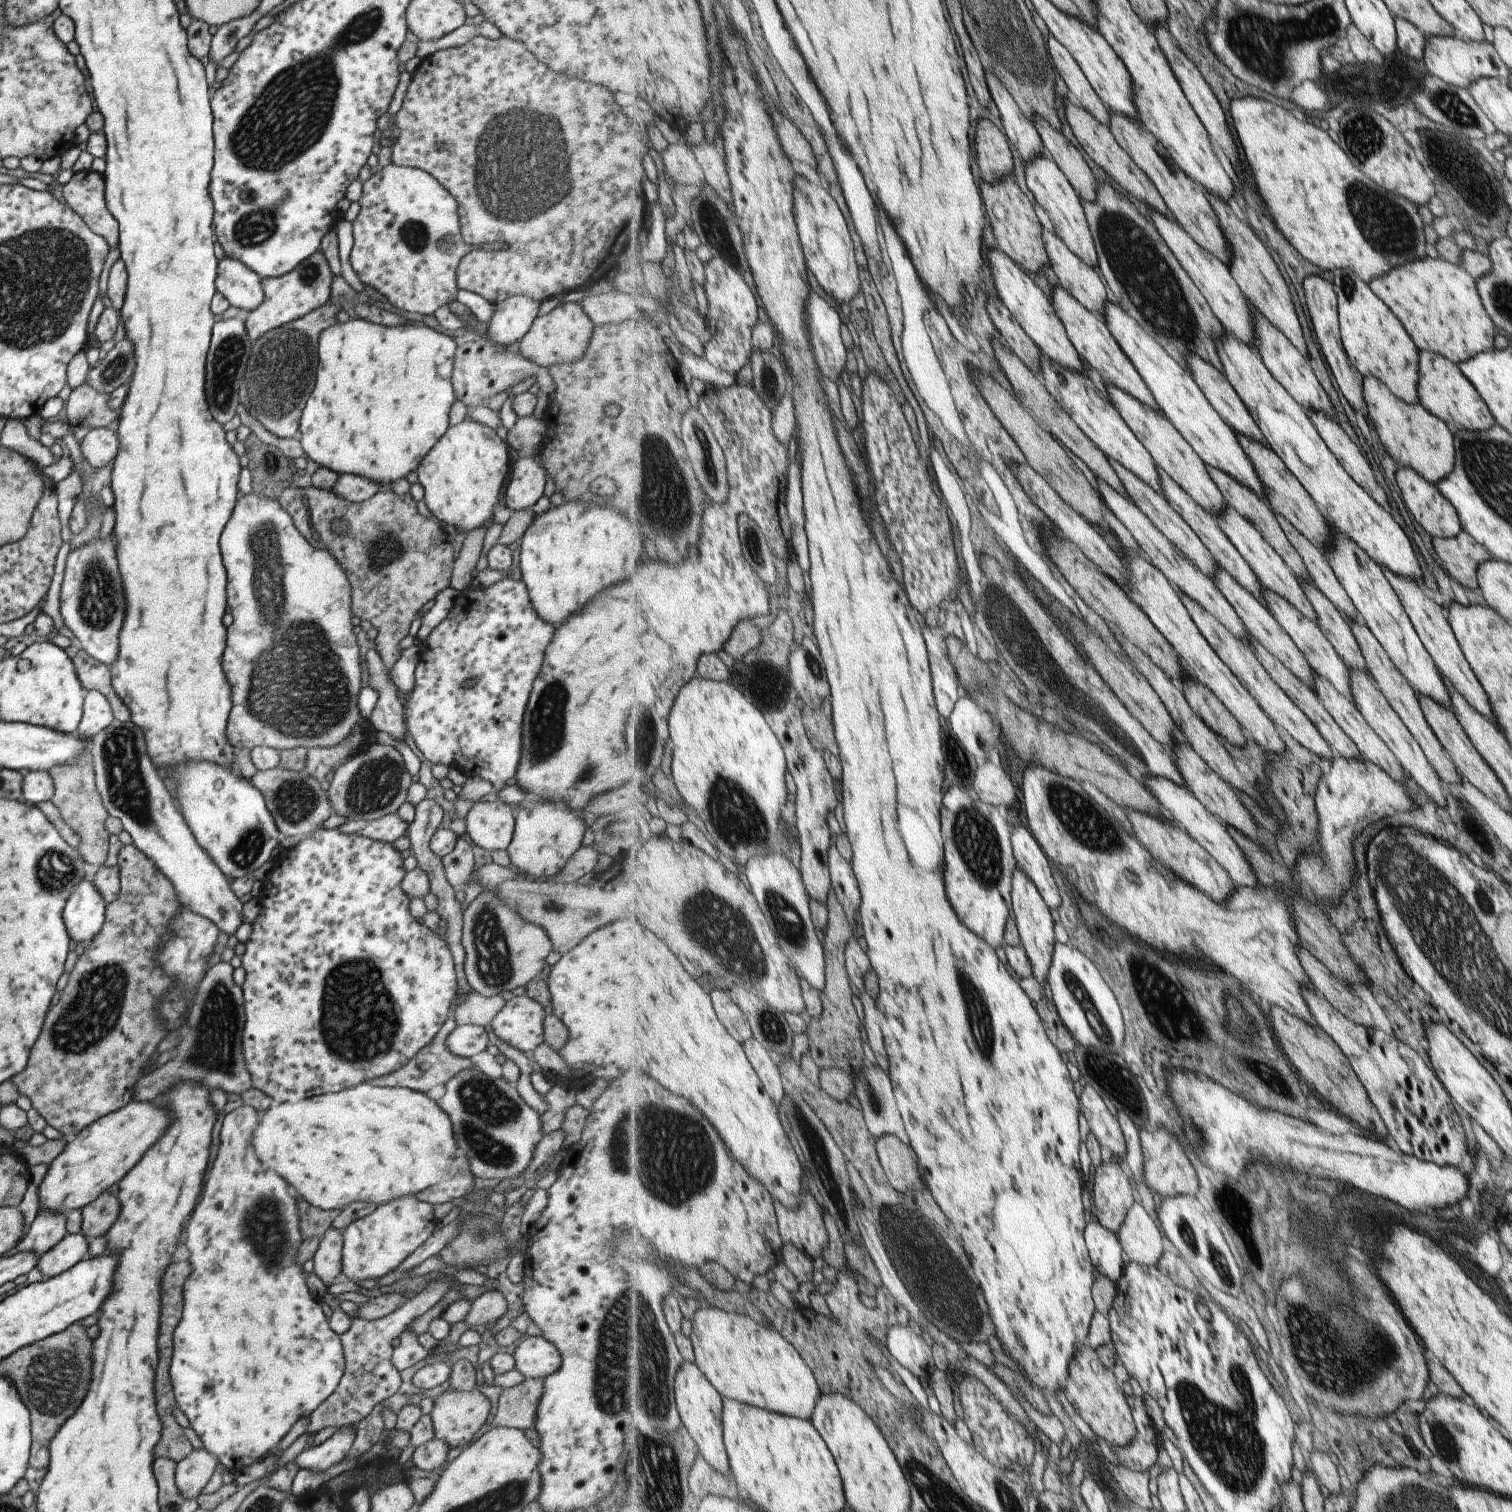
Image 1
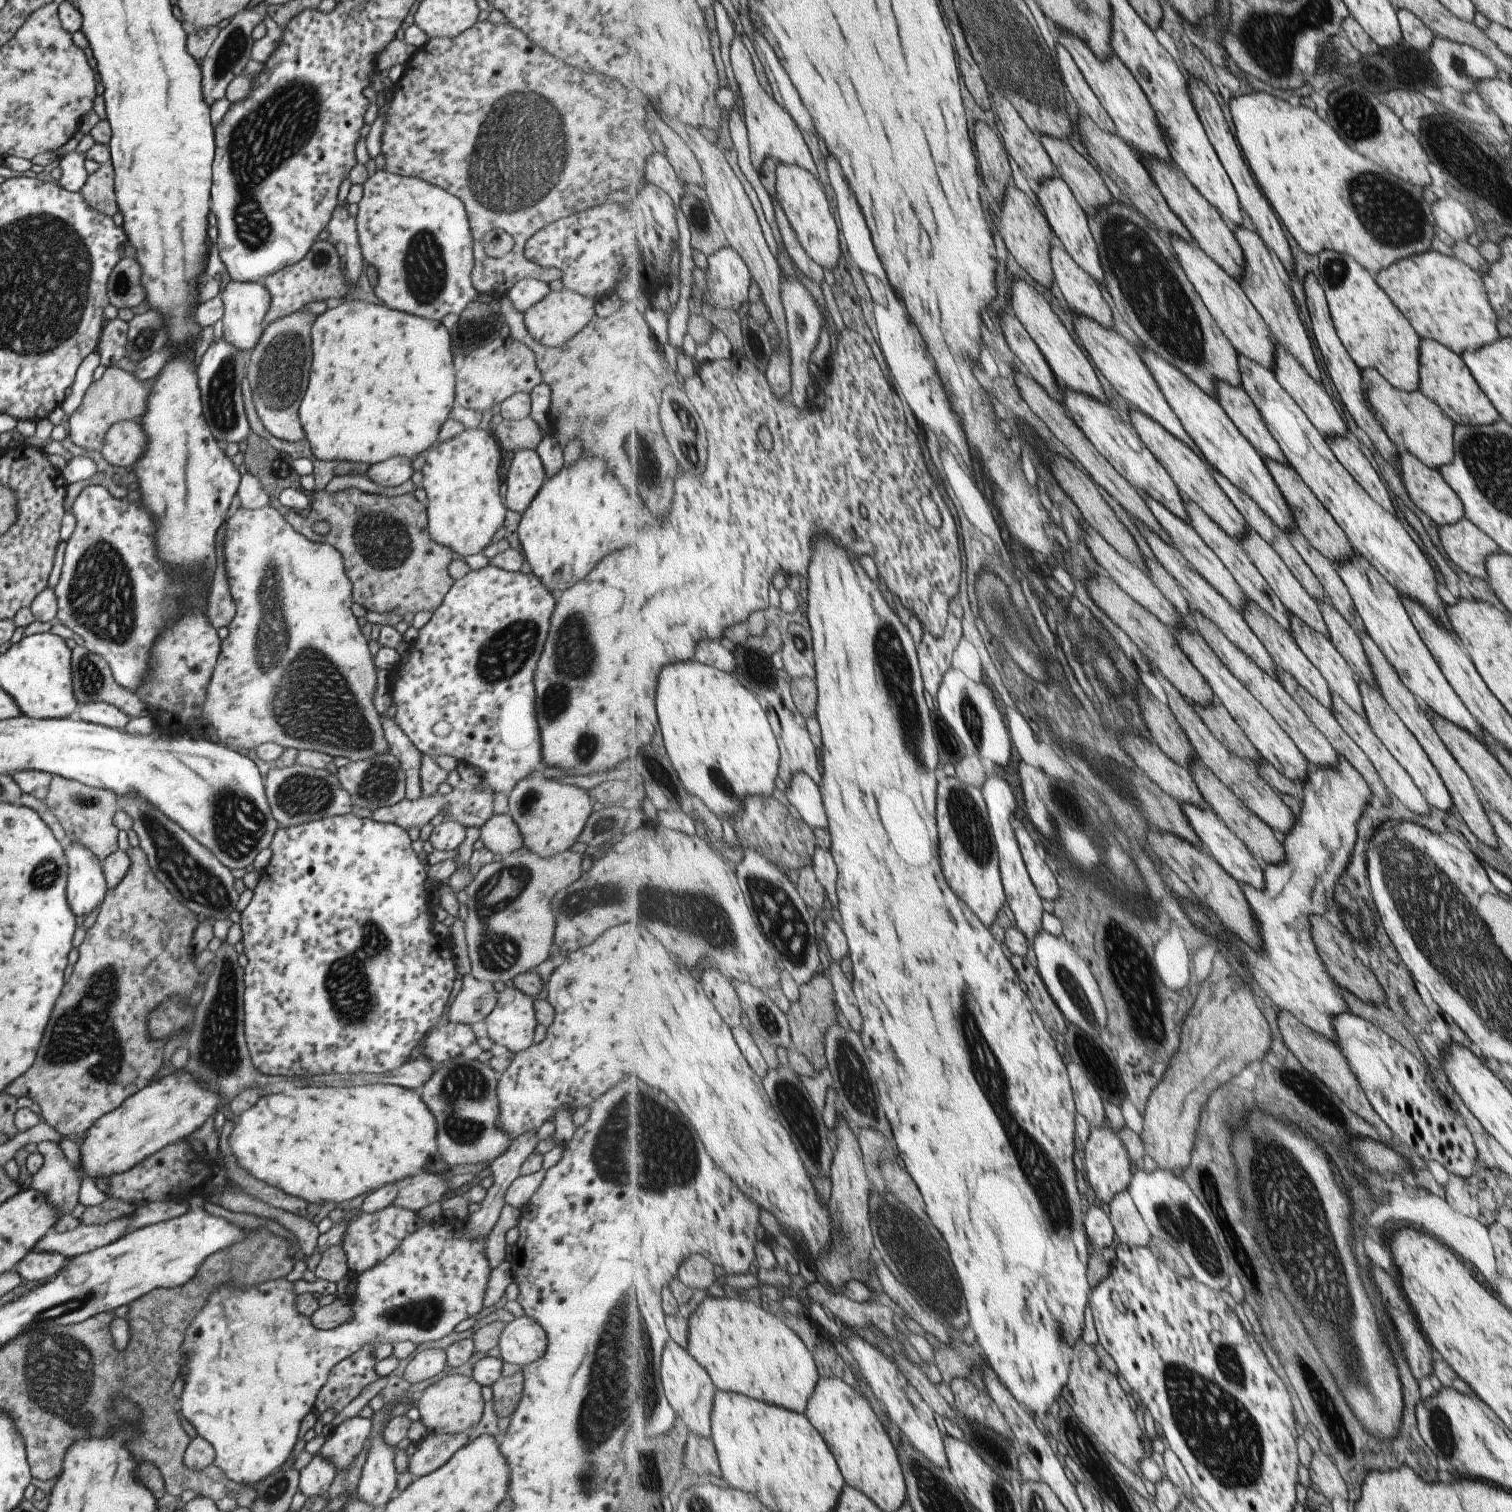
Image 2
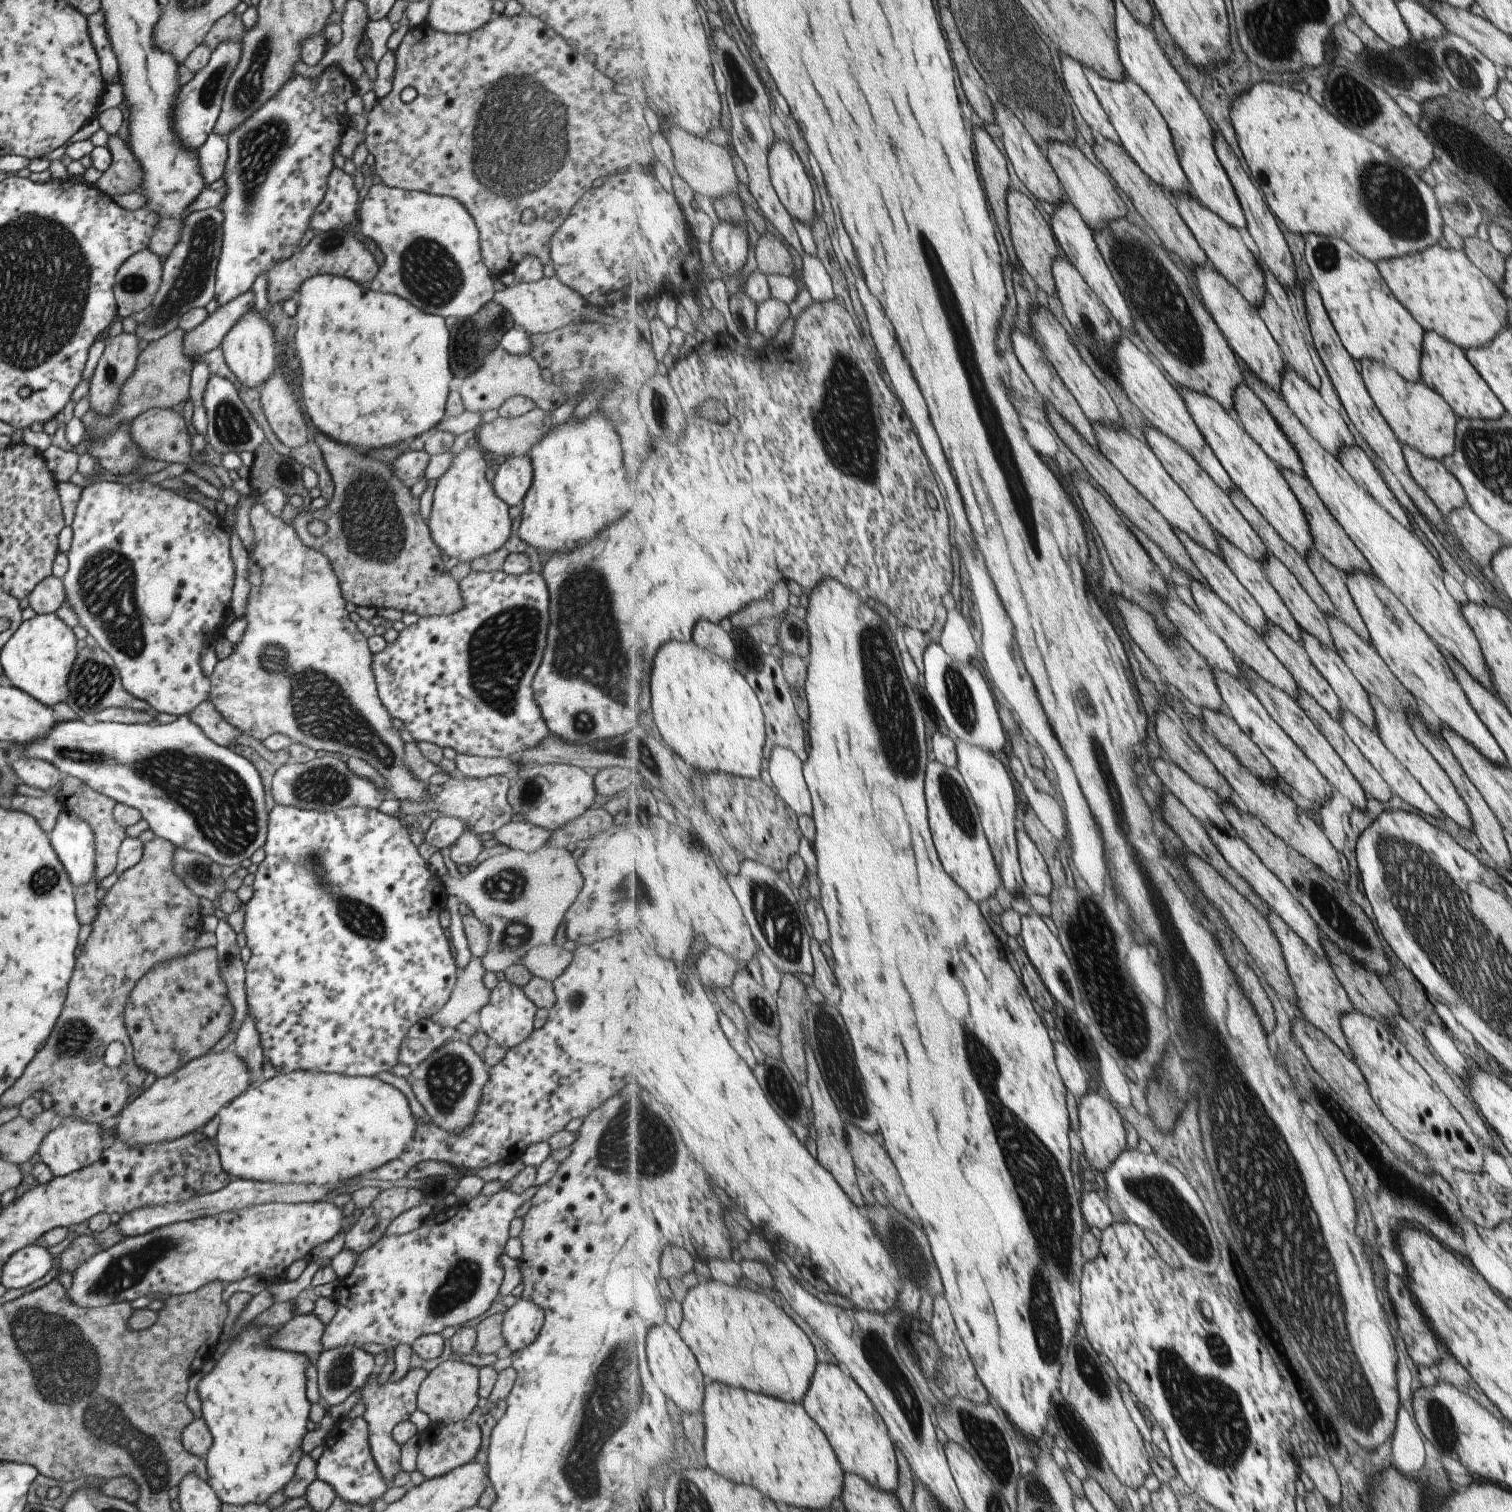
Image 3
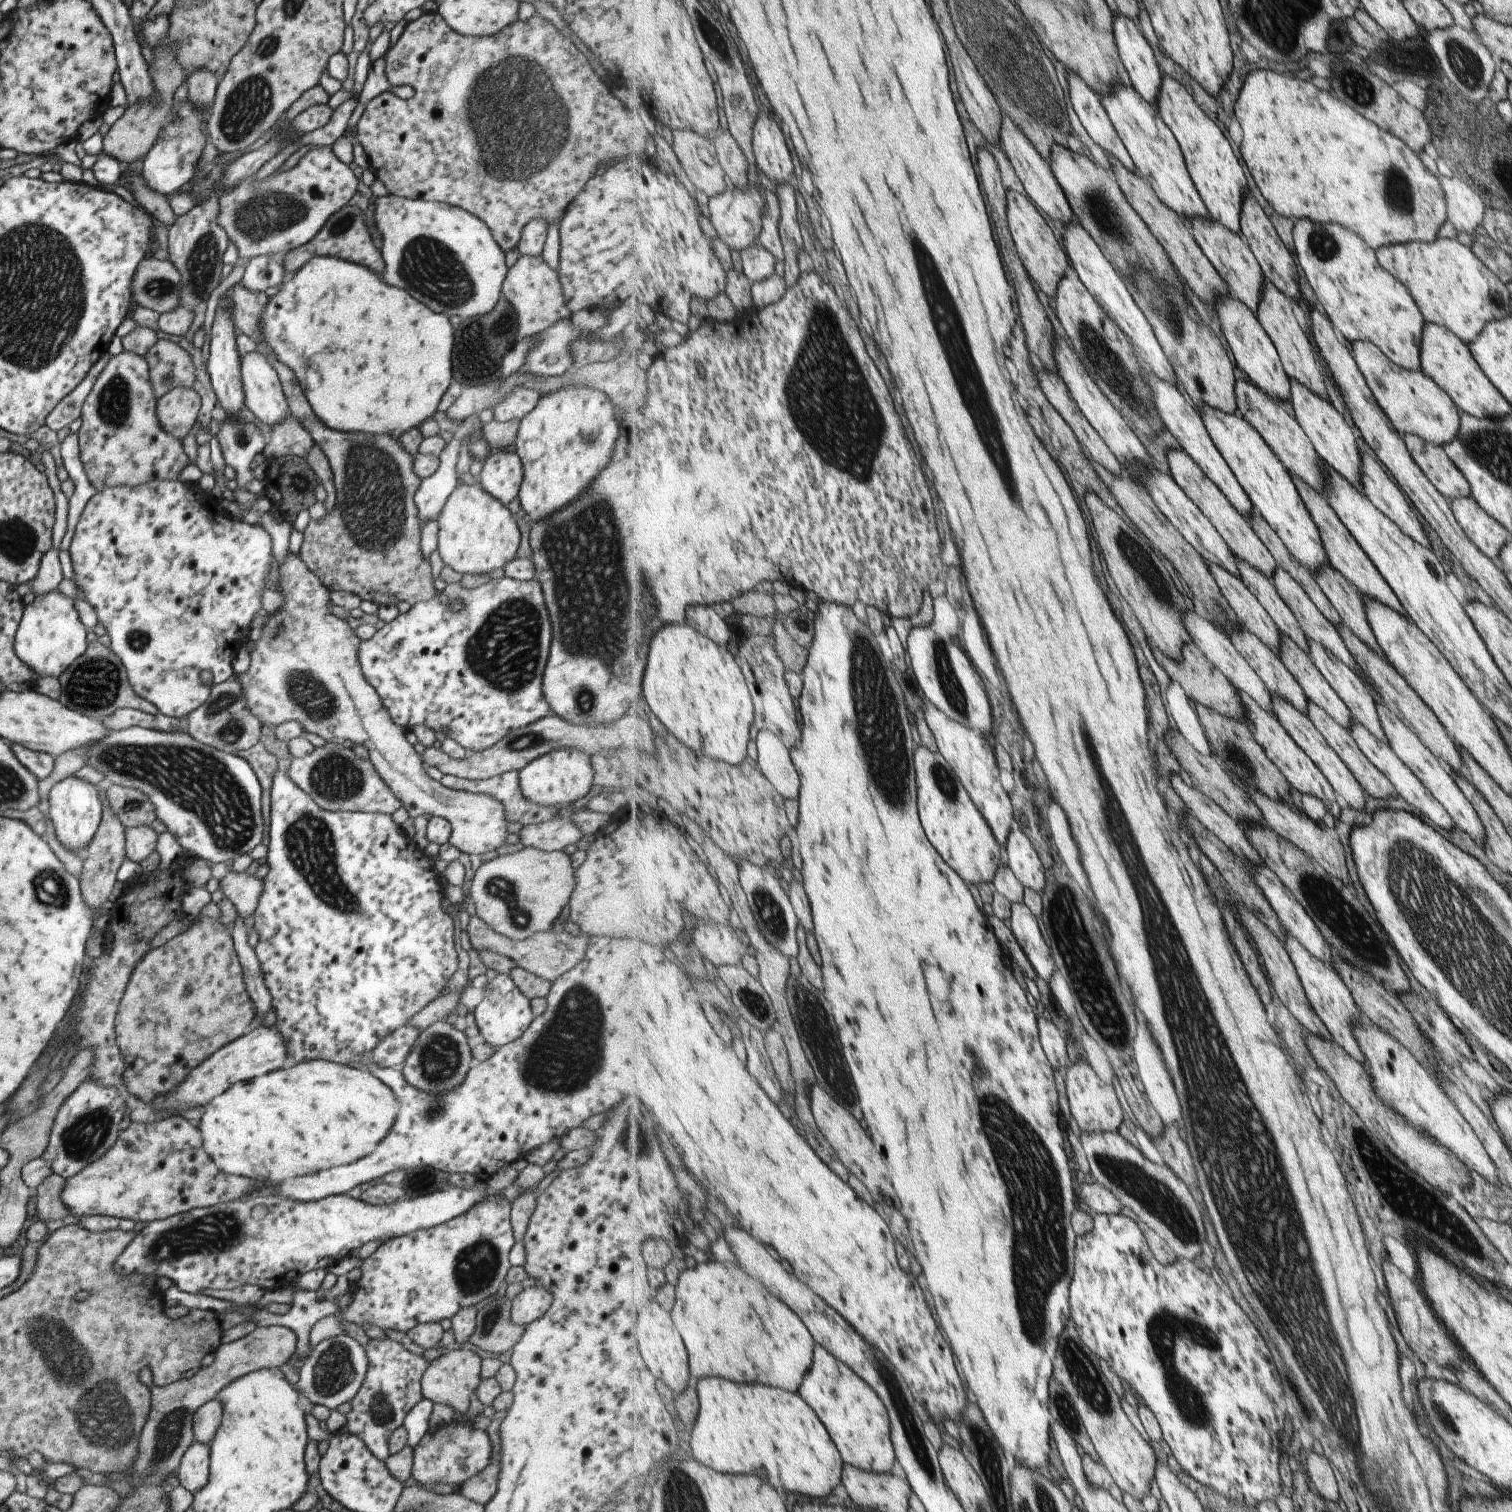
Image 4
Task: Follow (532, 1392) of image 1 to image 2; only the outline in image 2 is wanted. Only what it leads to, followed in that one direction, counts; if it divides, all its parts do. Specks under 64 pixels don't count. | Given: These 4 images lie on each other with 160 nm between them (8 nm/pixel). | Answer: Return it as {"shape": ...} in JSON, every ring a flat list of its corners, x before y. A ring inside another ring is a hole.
{"shape":[[503,1362,501,1377,491,1386,492,1409,497,1418,510,1418,522,1395,523,1377,521,1367,510,1362]]}

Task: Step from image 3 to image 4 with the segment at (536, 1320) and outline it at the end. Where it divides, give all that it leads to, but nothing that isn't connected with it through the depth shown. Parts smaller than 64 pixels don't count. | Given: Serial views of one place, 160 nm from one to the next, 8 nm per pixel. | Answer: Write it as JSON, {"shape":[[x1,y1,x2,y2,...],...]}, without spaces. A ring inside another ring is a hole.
{"shape":[[535,1284,523,1289,510,1300,510,1321,514,1325,526,1327,545,1314,551,1299,550,1292,543,1286]]}

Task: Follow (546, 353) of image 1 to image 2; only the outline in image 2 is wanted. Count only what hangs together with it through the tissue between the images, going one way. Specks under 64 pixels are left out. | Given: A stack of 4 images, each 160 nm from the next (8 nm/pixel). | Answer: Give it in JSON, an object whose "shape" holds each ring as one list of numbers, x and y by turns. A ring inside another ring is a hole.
{"shape":[[565,288,547,292,545,298,535,302,531,308,523,312,527,335,543,346,561,346,574,337,594,316,594,300,575,294]]}

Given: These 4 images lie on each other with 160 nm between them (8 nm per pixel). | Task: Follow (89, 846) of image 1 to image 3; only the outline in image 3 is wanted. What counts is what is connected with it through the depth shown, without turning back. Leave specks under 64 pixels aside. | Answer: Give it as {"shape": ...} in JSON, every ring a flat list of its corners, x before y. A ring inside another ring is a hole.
{"shape":[[69,775,60,776,59,789,55,798,61,808,66,813,85,821,92,830,94,836,94,880,98,883,103,877,114,872,117,860,117,851,120,842,125,838,125,829,119,826,112,815,112,808,116,805,113,799,95,792,85,783]]}

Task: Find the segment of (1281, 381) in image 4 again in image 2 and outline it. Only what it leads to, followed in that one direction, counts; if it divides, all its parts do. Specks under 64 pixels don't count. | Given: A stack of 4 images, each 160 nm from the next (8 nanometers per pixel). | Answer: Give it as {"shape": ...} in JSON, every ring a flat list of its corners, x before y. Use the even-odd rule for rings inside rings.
{"shape":[[1171,235,1172,248,1183,265,1189,280,1200,293,1201,298,1209,307,1217,324,1232,341,1239,354,1248,356,1265,368,1274,370,1276,366,1276,340,1270,331,1264,316,1244,292,1244,288,1236,277,1232,277,1213,257,1210,257,1198,244,1177,235]]}

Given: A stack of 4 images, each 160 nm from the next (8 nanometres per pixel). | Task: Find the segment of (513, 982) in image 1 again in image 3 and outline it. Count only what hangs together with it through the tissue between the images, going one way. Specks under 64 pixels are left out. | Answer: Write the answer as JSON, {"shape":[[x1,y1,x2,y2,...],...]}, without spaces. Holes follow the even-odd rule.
{"shape":[[547,845,530,853,508,849,504,854,483,860,467,876,456,879,446,874,439,879,444,884,446,893,455,895,459,902,465,902,470,914,487,927,488,945,479,959,484,970,493,973,503,972,508,966,519,963,530,948,551,944,559,922,582,885,582,876,571,853,563,847]]}

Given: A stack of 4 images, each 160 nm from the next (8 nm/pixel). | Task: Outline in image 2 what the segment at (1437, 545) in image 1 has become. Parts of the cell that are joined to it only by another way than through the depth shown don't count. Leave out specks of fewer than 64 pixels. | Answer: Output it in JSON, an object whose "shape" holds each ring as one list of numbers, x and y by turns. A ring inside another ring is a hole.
{"shape":[[1461,517,1451,526,1438,528,1437,536,1443,552,1459,570,1473,578,1485,580,1486,556,1499,552,1495,542,1465,517]]}

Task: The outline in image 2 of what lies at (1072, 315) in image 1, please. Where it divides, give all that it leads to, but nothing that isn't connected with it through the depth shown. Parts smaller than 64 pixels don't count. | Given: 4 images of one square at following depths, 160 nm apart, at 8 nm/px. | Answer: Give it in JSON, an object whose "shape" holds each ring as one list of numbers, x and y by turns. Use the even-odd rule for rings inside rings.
{"shape":[[1073,313,1073,325,1078,338,1082,345,1092,357,1092,361,1103,374,1106,380,1114,387,1114,389,1124,397,1129,405,1141,409,1144,413,1152,416,1157,422,1160,422,1165,428,1169,429,1176,437,1180,437,1185,444,1195,449,1195,452,1204,458,1202,450,1198,444,1189,436,1187,428,1181,422,1178,414,1169,404,1167,397,1163,394,1160,384,1156,381,1151,370,1145,364,1140,352,1129,343,1129,340,1122,336,1115,328,1107,328,1099,324,1087,315,1077,315]]}

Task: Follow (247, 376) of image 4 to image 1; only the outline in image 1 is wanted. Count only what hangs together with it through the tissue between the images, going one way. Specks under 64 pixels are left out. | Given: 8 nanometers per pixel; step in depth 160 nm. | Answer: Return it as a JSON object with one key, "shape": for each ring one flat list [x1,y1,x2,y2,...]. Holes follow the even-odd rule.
{"shape":[[224,254,217,264,215,288,231,306,241,310,242,316,262,301,260,279,240,260]]}

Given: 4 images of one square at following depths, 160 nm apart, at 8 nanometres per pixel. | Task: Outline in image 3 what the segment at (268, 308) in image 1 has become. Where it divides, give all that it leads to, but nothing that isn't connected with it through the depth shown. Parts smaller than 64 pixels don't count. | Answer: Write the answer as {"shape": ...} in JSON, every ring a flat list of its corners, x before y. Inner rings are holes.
{"shape":[[344,229,316,232,308,244,295,251,287,260,275,263,264,276,266,277,266,299,268,306,282,304,287,298,295,298,295,293,304,280,315,274,331,274,334,277,345,277,361,286,366,286,378,271,371,254,365,250,361,242]]}

